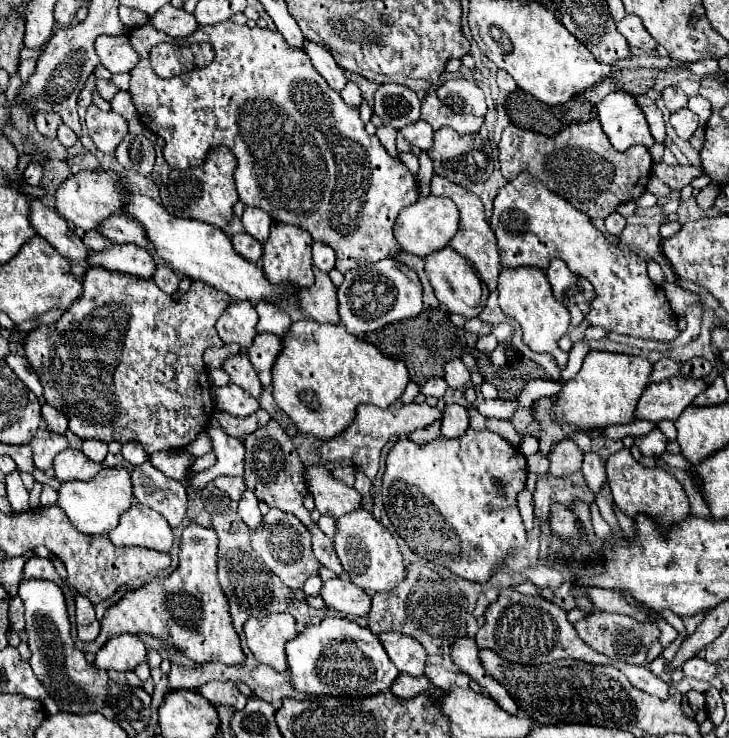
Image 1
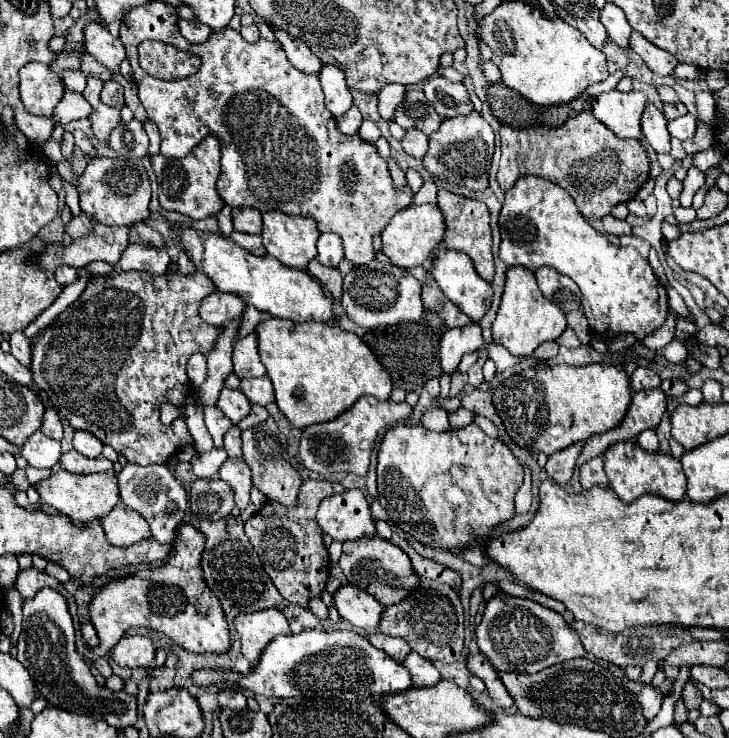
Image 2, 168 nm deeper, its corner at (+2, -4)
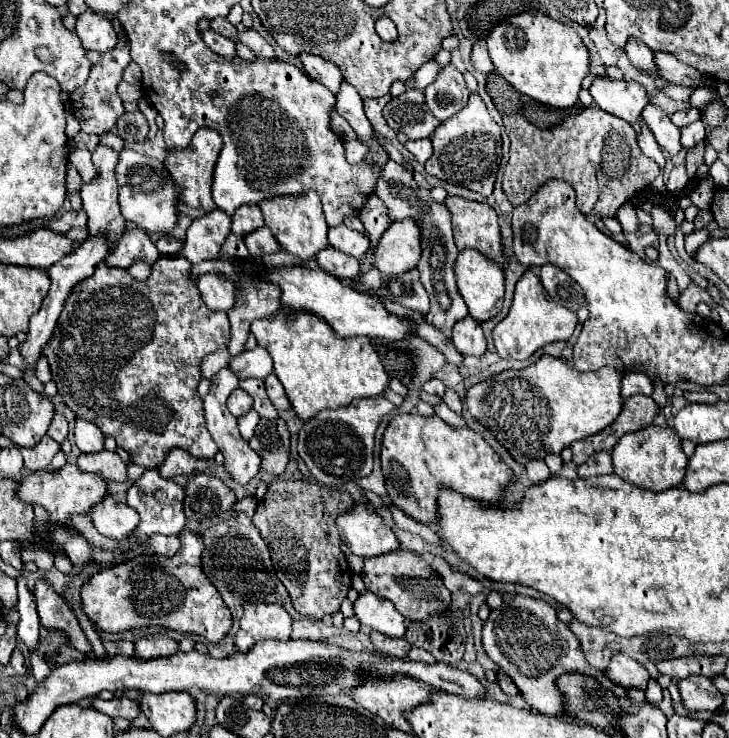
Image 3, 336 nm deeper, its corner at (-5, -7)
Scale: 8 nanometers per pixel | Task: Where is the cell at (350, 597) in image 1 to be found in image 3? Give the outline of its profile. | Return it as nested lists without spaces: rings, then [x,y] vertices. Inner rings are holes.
[[[372,592],[362,594],[354,602],[354,610],[356,610],[356,618],[360,620],[362,626],[368,626],[380,634],[386,634],[392,638],[402,638],[406,632],[404,616],[386,598],[380,598]]]

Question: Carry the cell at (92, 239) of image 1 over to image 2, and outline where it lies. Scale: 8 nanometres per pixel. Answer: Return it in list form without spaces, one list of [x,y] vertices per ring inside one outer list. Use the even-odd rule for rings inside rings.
[[[79,215],[79,217],[73,217],[71,223],[65,227],[65,233],[71,235],[73,239],[81,239],[85,235],[89,235],[93,231],[93,225],[89,223],[89,219],[85,219],[85,215]]]

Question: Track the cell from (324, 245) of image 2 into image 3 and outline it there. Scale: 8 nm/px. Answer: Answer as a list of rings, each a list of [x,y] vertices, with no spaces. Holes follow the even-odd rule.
[[[344,224],[328,230],[328,242],[336,250],[340,250],[344,254],[350,254],[354,258],[360,258],[370,250],[368,232],[358,232],[358,230],[352,230],[352,228],[344,226]]]

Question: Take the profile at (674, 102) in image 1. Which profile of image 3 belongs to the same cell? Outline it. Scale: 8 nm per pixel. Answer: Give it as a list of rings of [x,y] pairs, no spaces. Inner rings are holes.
[[[686,108],[686,110],[682,110],[682,112],[672,114],[670,120],[672,120],[678,128],[684,128],[684,126],[700,120],[700,110],[696,110],[696,108]]]

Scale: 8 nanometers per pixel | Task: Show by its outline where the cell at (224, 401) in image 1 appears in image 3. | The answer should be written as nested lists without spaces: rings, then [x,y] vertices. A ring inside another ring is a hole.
[[[236,388],[236,390],[230,394],[226,406],[228,406],[228,410],[230,410],[236,418],[240,418],[240,416],[244,416],[244,414],[252,408],[252,398],[250,398],[242,388]]]

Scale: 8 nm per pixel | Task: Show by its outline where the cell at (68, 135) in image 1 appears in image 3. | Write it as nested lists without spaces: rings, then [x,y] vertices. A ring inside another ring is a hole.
[[[78,148],[78,150],[70,152],[70,162],[78,168],[84,182],[92,182],[96,178],[96,168],[94,168],[94,164],[90,160],[90,152],[86,148]]]

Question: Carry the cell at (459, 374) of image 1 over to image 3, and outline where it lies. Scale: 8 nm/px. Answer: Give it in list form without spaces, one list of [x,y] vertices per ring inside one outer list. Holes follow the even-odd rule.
[[[466,316],[454,324],[452,340],[462,354],[480,356],[486,350],[486,340],[484,340],[482,328],[472,316]]]

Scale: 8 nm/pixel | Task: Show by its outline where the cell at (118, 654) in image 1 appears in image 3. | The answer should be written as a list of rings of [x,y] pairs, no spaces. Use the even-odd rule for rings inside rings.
[[[168,636],[142,638],[136,642],[136,654],[140,654],[140,658],[158,658],[158,656],[170,656],[176,652],[178,652],[178,642]]]

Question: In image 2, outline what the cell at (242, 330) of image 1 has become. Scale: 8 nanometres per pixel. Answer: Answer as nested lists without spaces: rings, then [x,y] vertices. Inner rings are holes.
[[[215,291],[213,297],[205,299],[201,305],[201,319],[213,327],[223,329],[229,321],[239,321],[243,317],[245,303],[241,299],[235,299],[235,295],[225,295],[221,291]]]

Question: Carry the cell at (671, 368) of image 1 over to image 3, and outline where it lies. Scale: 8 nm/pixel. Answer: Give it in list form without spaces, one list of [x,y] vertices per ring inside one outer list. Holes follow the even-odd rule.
[[[628,372],[622,376],[622,398],[630,398],[634,394],[644,394],[644,396],[652,396],[654,392],[654,384],[652,380],[642,374],[642,372]]]

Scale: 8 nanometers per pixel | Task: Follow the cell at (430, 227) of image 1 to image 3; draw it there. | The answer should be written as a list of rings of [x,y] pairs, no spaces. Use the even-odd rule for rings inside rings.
[[[412,218],[394,222],[382,234],[376,244],[372,264],[384,276],[398,276],[412,268],[420,258],[420,228],[414,226]]]

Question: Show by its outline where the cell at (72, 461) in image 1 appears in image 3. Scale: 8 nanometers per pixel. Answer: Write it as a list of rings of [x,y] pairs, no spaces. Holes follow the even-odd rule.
[[[100,450],[94,454],[80,454],[76,464],[82,472],[96,474],[104,480],[114,480],[114,482],[128,480],[128,464],[116,452],[110,452],[110,450]]]

